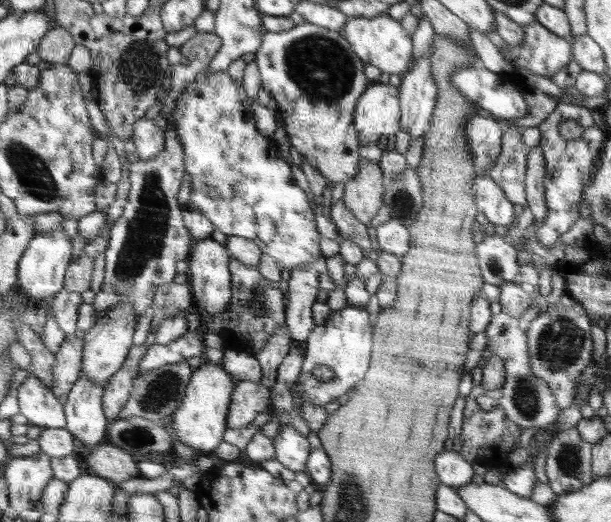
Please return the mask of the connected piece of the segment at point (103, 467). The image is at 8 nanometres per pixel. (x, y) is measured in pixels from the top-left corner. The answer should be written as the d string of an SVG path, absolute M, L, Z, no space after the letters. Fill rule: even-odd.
M108 441L90 449L84 456L96 475L111 480L116 485L140 476L136 457Z

